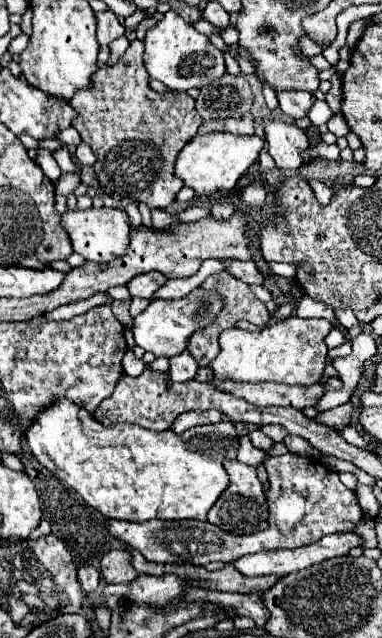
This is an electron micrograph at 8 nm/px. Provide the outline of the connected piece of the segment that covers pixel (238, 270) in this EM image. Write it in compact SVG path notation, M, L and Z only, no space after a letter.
M229 261L225 271L229 271L235 277L241 277L249 285L261 285L261 287L265 287L265 277L257 269L255 261Z

